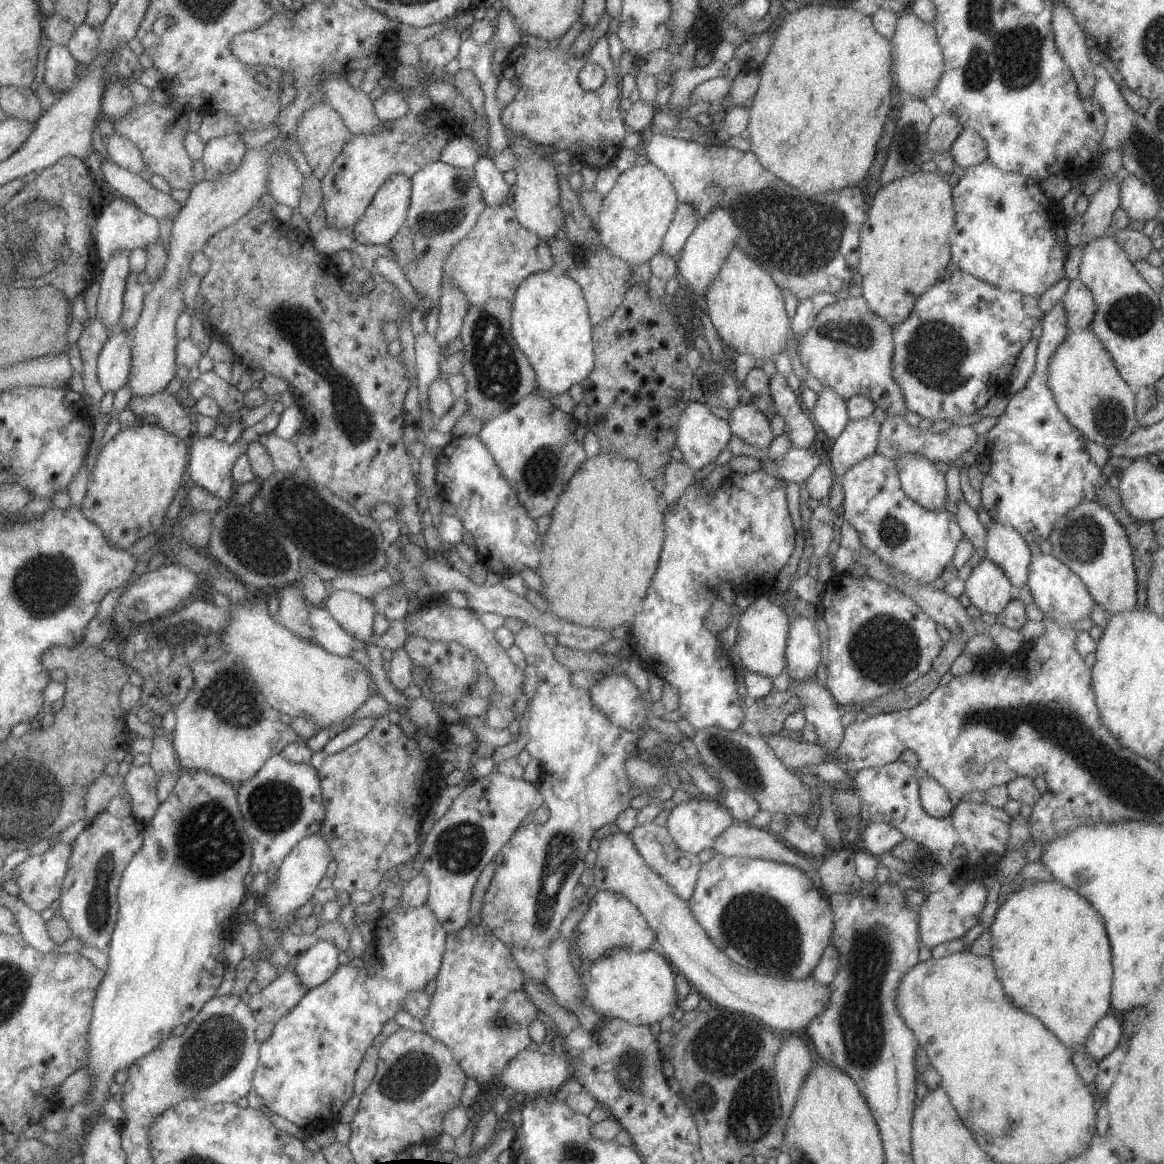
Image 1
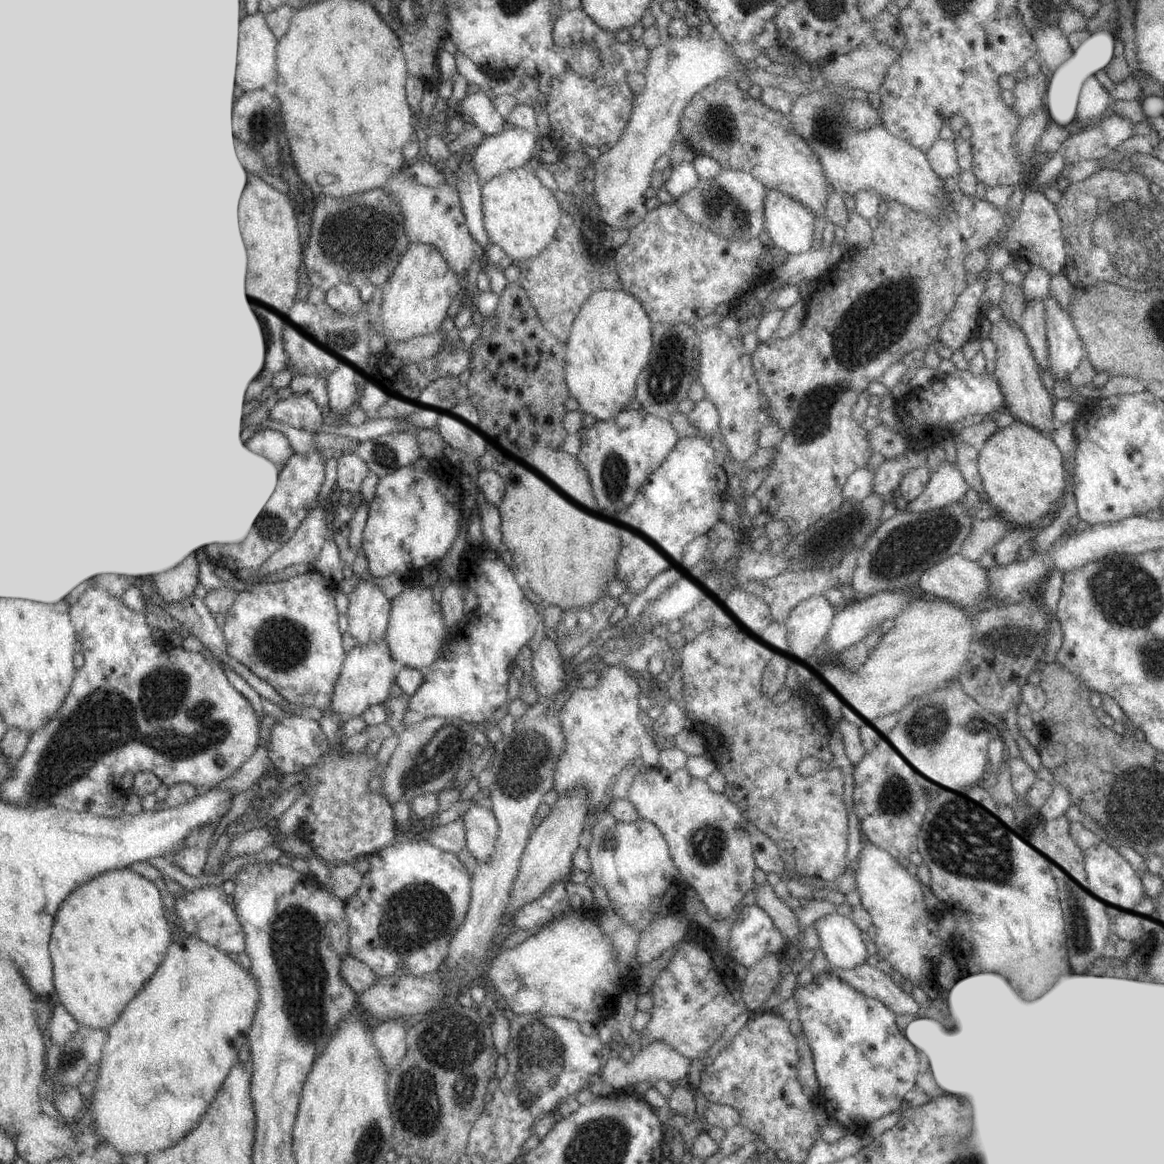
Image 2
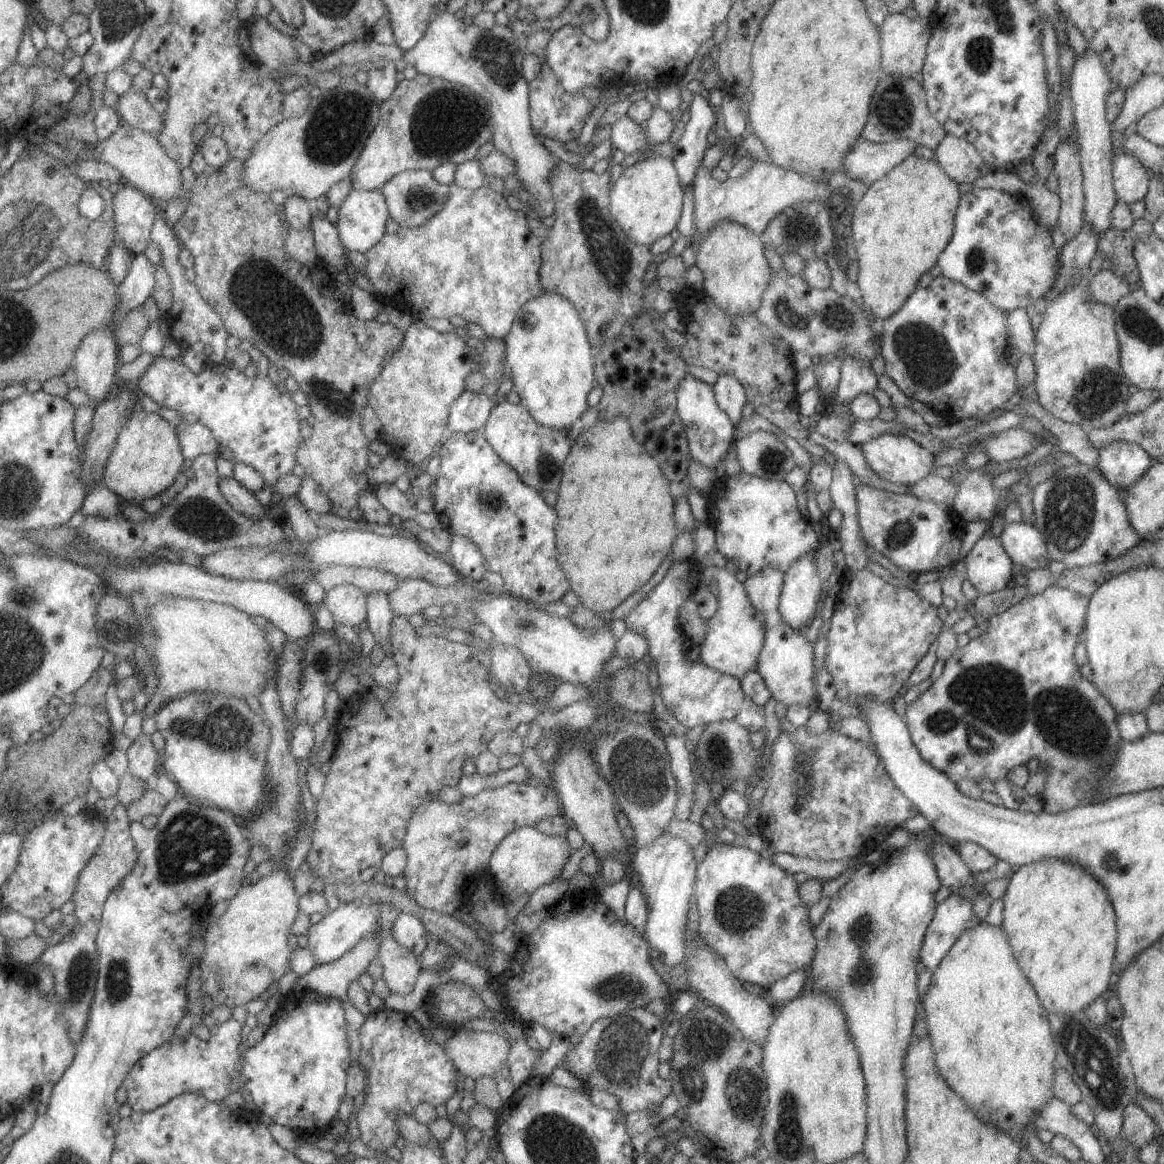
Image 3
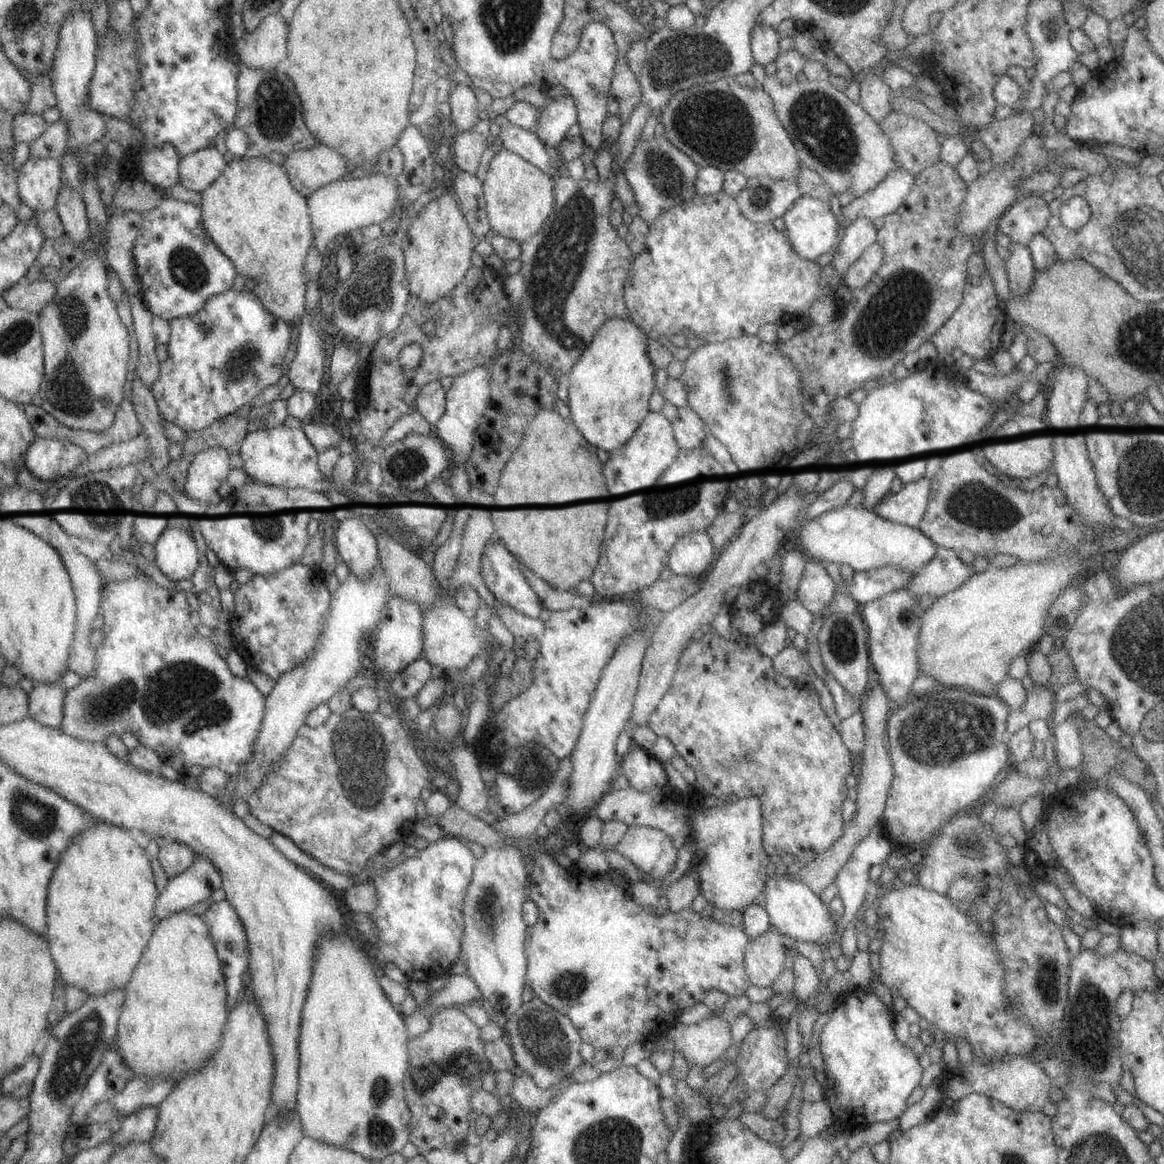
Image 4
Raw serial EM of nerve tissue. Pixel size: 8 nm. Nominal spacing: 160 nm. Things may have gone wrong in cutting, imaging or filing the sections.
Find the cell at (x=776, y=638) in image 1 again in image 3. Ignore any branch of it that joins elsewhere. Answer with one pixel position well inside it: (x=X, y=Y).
(x=735, y=635)

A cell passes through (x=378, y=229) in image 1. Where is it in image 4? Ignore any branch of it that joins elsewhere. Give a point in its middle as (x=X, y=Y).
(x=812, y=229)

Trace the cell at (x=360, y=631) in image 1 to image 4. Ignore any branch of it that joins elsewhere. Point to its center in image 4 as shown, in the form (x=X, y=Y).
(x=815, y=589)

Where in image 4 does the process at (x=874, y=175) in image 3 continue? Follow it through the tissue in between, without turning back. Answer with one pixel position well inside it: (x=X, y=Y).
(x=308, y=170)

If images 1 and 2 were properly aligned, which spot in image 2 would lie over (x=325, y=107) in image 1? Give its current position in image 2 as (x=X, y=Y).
(x=836, y=109)

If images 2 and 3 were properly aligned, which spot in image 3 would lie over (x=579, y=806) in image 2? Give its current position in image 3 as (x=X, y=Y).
(x=588, y=812)

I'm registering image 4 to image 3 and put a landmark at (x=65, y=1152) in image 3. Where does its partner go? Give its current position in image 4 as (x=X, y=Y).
(x=1098, y=1151)

